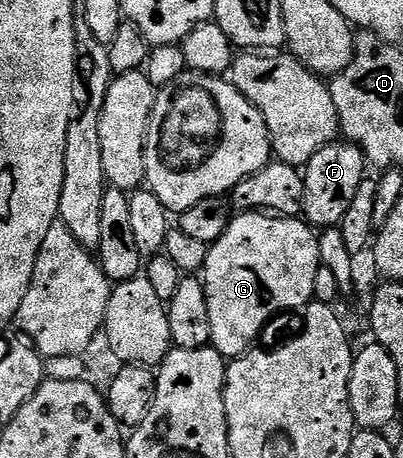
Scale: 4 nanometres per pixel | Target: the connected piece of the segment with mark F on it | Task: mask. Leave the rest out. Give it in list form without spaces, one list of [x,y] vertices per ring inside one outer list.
[[[345,140],[330,142],[304,167],[304,204],[302,214],[314,228],[337,227],[344,220],[344,212],[352,205],[360,184],[367,177],[368,163],[359,146]]]

